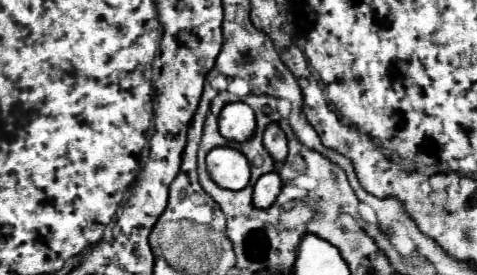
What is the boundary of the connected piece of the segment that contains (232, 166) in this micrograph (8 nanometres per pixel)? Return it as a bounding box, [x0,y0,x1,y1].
[206,147,250,191]

